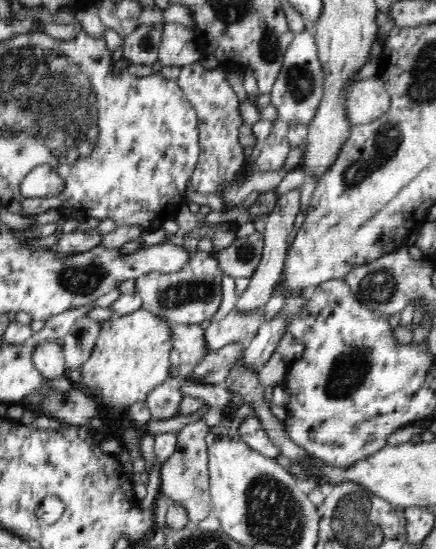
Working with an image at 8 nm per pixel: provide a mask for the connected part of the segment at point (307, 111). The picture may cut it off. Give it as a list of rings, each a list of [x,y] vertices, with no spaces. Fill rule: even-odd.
[[[306,29],[300,34],[295,34],[283,58],[283,65],[277,76],[271,95],[272,106],[278,109],[279,119],[290,123],[307,124],[314,118],[324,96],[324,75],[319,61],[318,48],[314,34]]]

